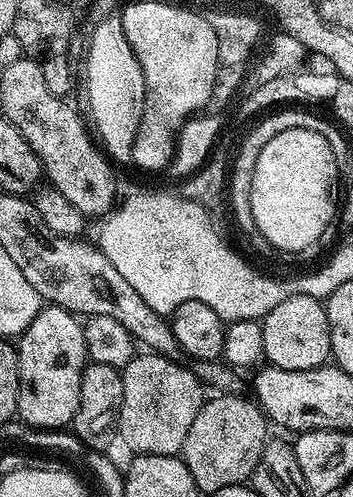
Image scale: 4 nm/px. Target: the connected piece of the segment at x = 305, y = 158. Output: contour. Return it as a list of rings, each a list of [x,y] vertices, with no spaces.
[[[289,129],[285,133],[277,133],[277,137],[273,137],[273,141],[261,149],[261,157],[257,157],[257,165],[253,169],[251,212],[256,232],[260,236],[263,234],[279,251],[303,251],[313,246],[337,215],[336,204],[331,204],[335,169],[337,156],[333,149],[329,149],[321,133],[309,133],[309,129]]]

